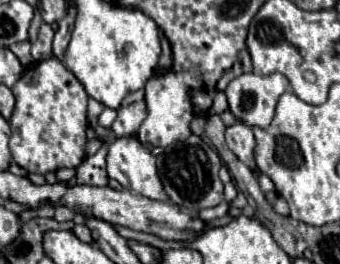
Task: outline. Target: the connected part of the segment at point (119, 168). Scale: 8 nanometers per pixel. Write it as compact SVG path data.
M133 136L117 138L107 152L109 178L121 182L129 192L147 196L151 200L171 202L165 194L161 180L157 178L155 156Z

